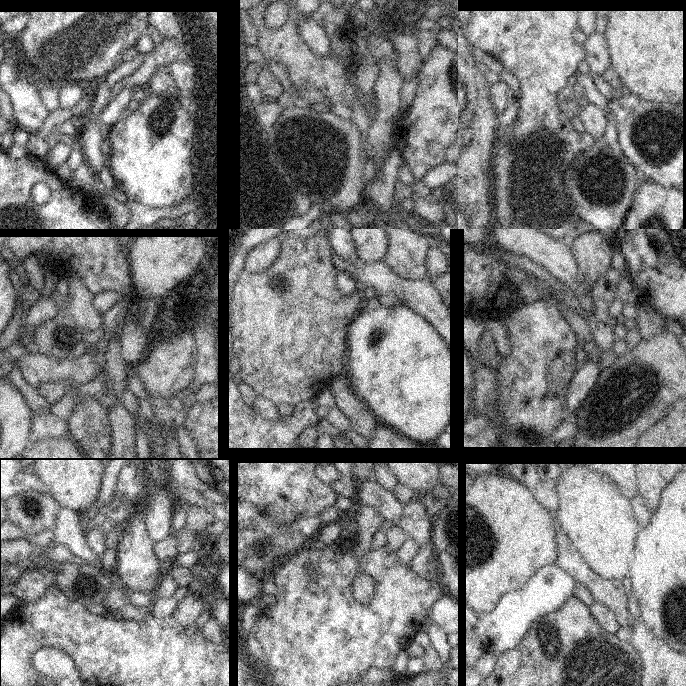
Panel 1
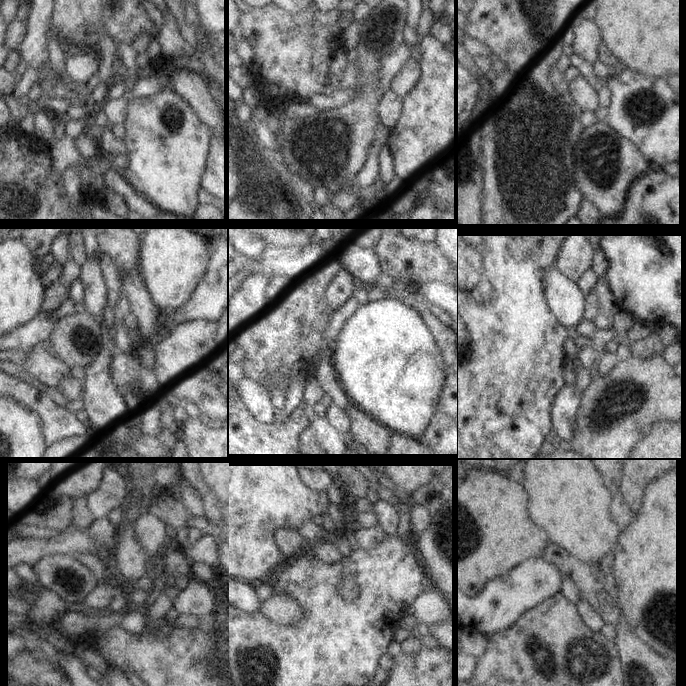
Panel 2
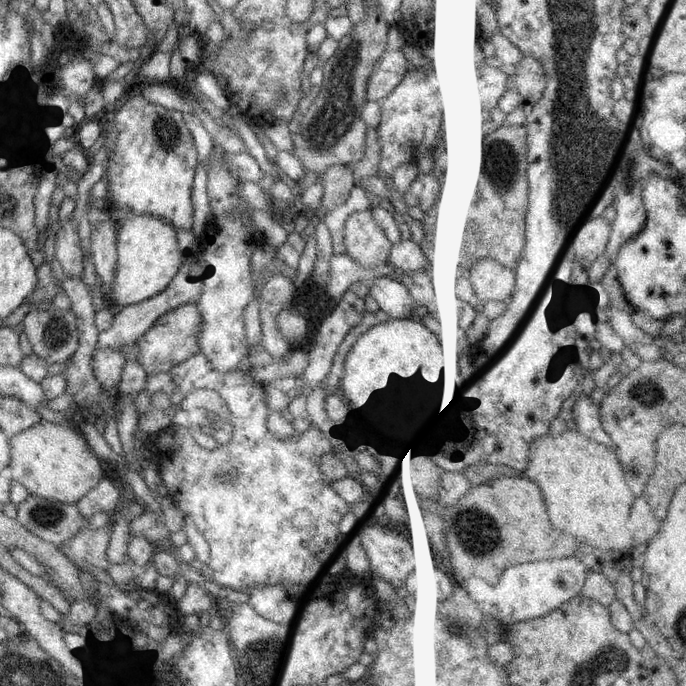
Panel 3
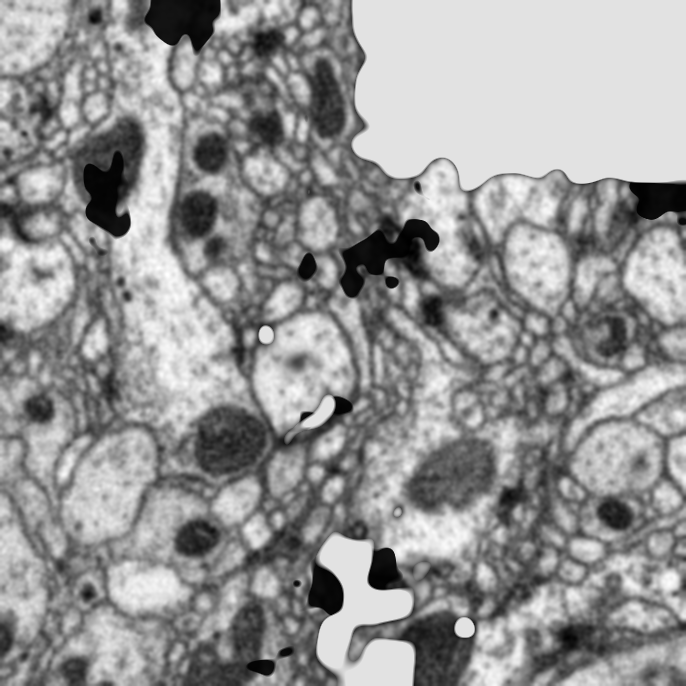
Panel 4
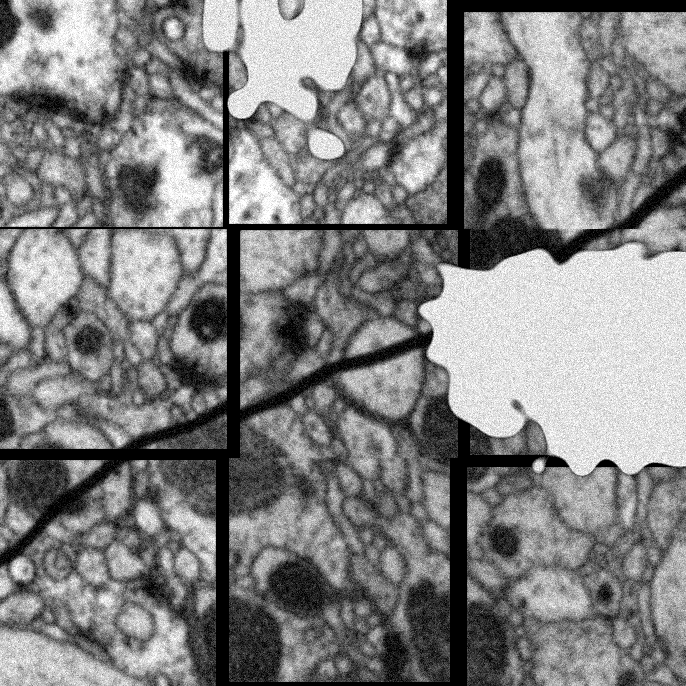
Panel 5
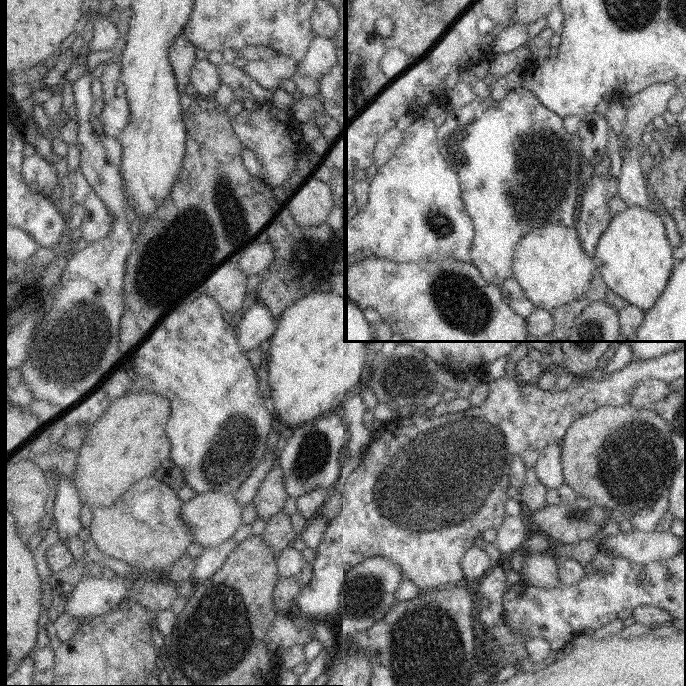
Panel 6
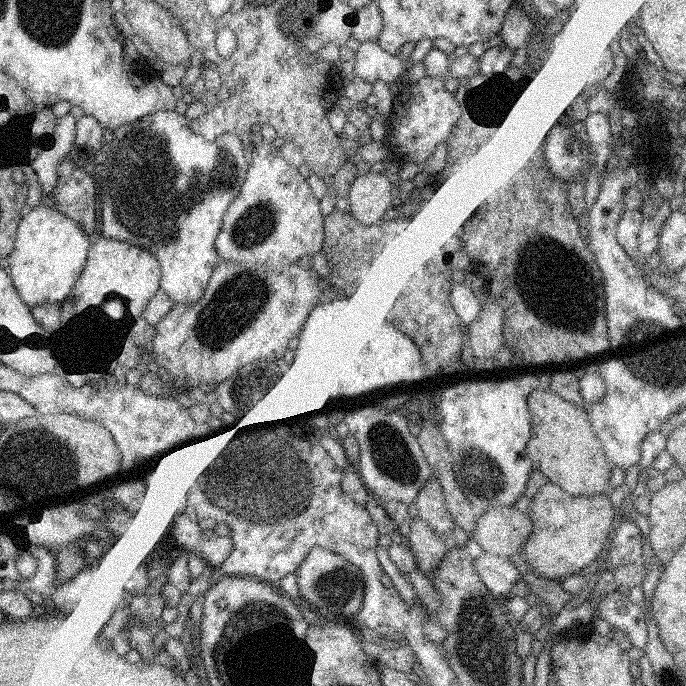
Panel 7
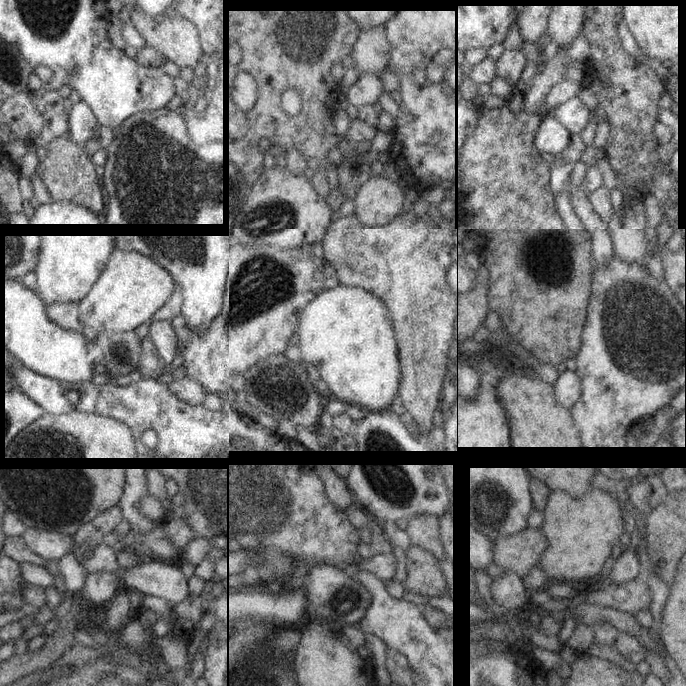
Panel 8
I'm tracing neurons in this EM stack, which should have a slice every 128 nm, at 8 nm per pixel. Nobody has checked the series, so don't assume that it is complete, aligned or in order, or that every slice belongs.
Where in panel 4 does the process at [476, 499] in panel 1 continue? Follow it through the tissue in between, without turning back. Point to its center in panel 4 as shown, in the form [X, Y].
[175, 527]

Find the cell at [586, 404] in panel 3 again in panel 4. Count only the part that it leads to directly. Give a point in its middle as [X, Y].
[69, 458]

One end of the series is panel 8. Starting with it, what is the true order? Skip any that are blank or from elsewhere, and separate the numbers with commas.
8, 7, 6, 5, 4, 3, 2, 1

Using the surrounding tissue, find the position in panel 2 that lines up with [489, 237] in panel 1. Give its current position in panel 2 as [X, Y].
[466, 242]

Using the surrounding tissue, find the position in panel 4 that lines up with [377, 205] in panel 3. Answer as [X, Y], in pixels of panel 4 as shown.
[302, 201]

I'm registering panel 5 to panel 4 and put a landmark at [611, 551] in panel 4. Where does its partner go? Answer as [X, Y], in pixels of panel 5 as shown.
[53, 539]

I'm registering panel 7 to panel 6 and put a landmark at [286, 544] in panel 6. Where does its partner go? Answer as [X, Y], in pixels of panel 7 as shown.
[411, 545]

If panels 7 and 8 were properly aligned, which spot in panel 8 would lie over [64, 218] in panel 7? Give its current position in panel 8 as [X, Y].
[67, 215]

